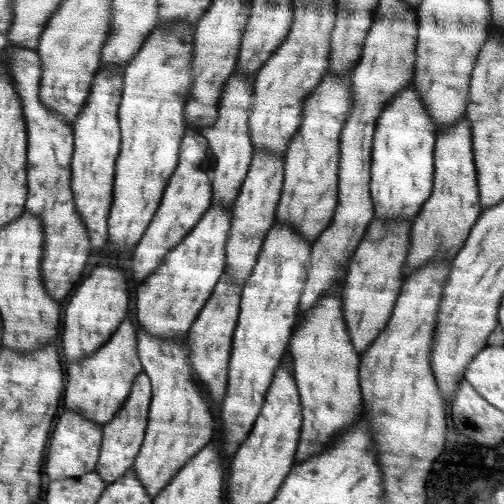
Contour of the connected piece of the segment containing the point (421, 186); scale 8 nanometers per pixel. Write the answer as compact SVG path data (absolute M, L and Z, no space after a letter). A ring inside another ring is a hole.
M408 83L408 86L404 87L404 90L400 91L400 94L396 95L394 100L391 100L390 104L387 104L383 109L382 115L379 117L375 124L373 144L372 144L372 156L371 156L371 199L374 207L374 218L376 219L410 219L414 221L416 215L422 210L424 203L427 202L433 187L434 178L434 147L438 140L438 124L436 124L435 118L427 112L427 106L424 105L423 97L419 95L418 89L414 88L412 83Z

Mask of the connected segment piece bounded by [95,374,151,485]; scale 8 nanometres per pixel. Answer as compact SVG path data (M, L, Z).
M143 374L135 380L131 396L124 403L122 410L115 415L111 422L103 425L102 450L95 470L103 477L107 485L123 478L124 474L127 474L128 470L133 468L135 459L138 458L139 452L142 450L144 432L147 432L146 420L150 420L148 418L148 408L151 408L150 377Z

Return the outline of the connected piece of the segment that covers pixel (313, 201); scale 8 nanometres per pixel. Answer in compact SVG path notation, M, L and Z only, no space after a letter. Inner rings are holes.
M348 71L340 77L336 73L328 73L316 90L308 95L302 124L284 156L286 179L283 181L275 223L290 225L312 243L334 222L339 206L340 134L354 106L351 74L352 71Z

